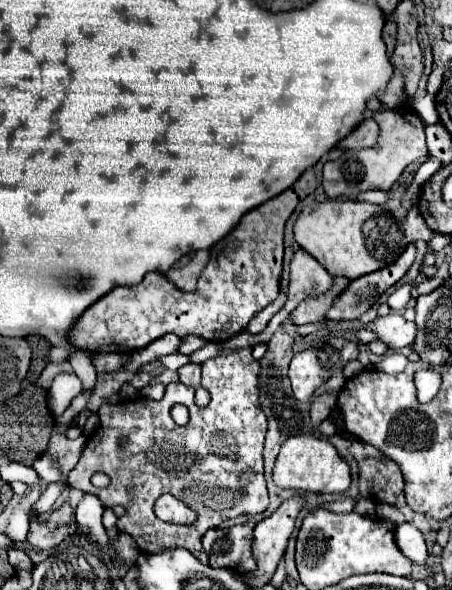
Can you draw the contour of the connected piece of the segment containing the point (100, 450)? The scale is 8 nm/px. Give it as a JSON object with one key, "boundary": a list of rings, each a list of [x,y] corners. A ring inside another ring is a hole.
{"boundary":[[[251,348],[221,352],[217,358],[203,362],[203,378],[201,386],[209,390],[211,402],[205,408],[195,404],[195,390],[181,382],[169,384],[165,388],[165,396],[161,400],[125,400],[115,406],[103,404],[97,410],[101,418],[99,430],[87,440],[83,454],[77,466],[69,472],[67,484],[81,492],[95,494],[107,508],[121,506],[125,514],[117,518],[117,528],[133,536],[141,552],[157,554],[171,548],[185,548],[189,550],[199,562],[207,564],[207,554],[201,548],[201,536],[217,528],[223,520],[241,516],[241,514],[261,514],[269,506],[267,486],[263,478],[263,442],[267,432],[267,418],[261,412],[259,396],[257,396],[257,382],[259,382],[259,362],[251,356]],[[175,404],[183,404],[189,410],[189,422],[185,426],[177,426],[171,418],[171,408]],[[119,438],[129,438],[127,446],[119,446]],[[95,472],[103,472],[111,478],[107,488],[95,488],[91,484],[91,476]],[[161,494],[173,494],[177,500],[185,502],[191,510],[197,512],[197,520],[193,524],[171,524],[163,522],[155,516],[153,504]]]}

